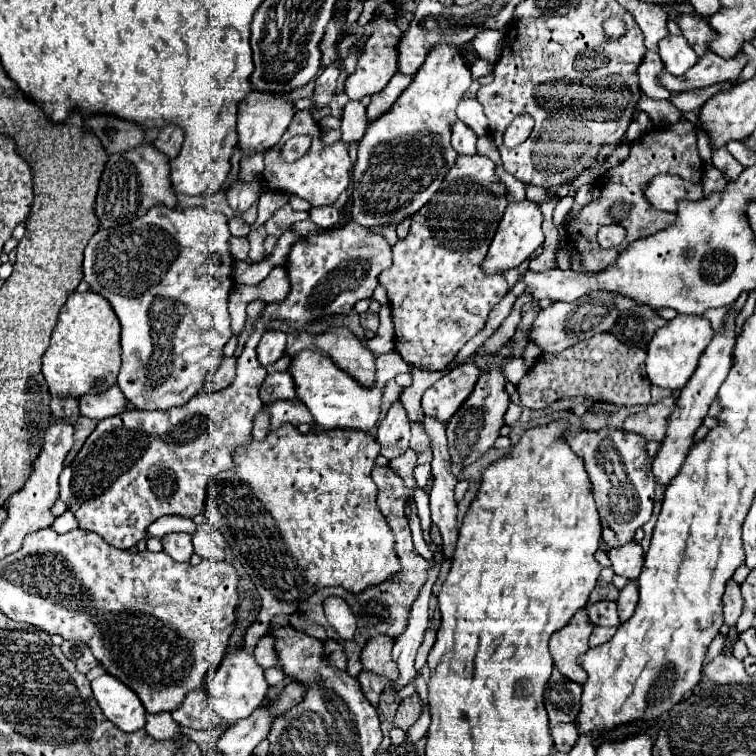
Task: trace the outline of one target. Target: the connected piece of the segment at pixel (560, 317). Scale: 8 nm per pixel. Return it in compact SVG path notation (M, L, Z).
M591 292L587 296L581 296L575 302L553 302L549 308L541 310L539 316L533 322L531 340L541 346L543 352L557 354L569 346L575 346L577 342L583 342L591 338L593 334L609 332L613 324L619 318L619 308L615 306L615 294L613 292Z

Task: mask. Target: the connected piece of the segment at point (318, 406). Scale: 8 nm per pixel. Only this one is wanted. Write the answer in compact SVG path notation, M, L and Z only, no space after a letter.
M303 350L295 358L291 358L289 372L295 380L297 398L311 410L315 424L321 428L355 428L369 432L375 428L381 416L381 398L389 380L393 380L401 372L409 372L405 360L399 354L381 354L375 358L377 376L371 388L363 388L357 380L351 380L347 372L343 372L327 354L315 350Z

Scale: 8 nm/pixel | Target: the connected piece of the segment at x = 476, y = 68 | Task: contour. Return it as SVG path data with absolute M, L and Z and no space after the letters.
M477 60L477 62L471 66L471 72L473 72L473 78L479 80L481 76L491 74L491 72L493 72L493 66L491 66L489 62L485 62L485 60Z

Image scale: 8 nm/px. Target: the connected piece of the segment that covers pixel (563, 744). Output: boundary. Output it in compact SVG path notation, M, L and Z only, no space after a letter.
M571 722L571 724L557 724L557 726L551 728L551 736L555 740L557 752L569 752L573 748L573 744L577 742L579 732L575 732L575 722Z

